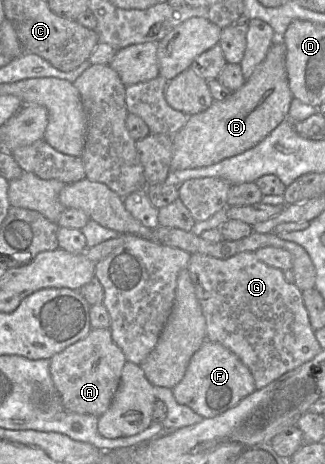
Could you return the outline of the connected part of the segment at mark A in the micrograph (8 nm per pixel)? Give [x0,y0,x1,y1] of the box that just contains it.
[50,328,126,417]

